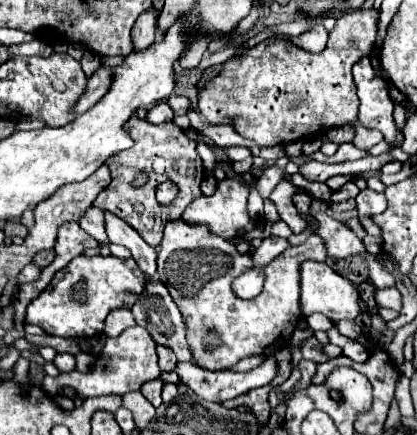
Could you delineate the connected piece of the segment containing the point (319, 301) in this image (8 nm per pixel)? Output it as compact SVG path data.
M304 261L300 267L300 303L302 303L302 313L312 315L312 313L322 313L328 319L342 321L342 319L356 319L360 315L358 307L358 291L356 287L338 275L332 267L320 261Z

